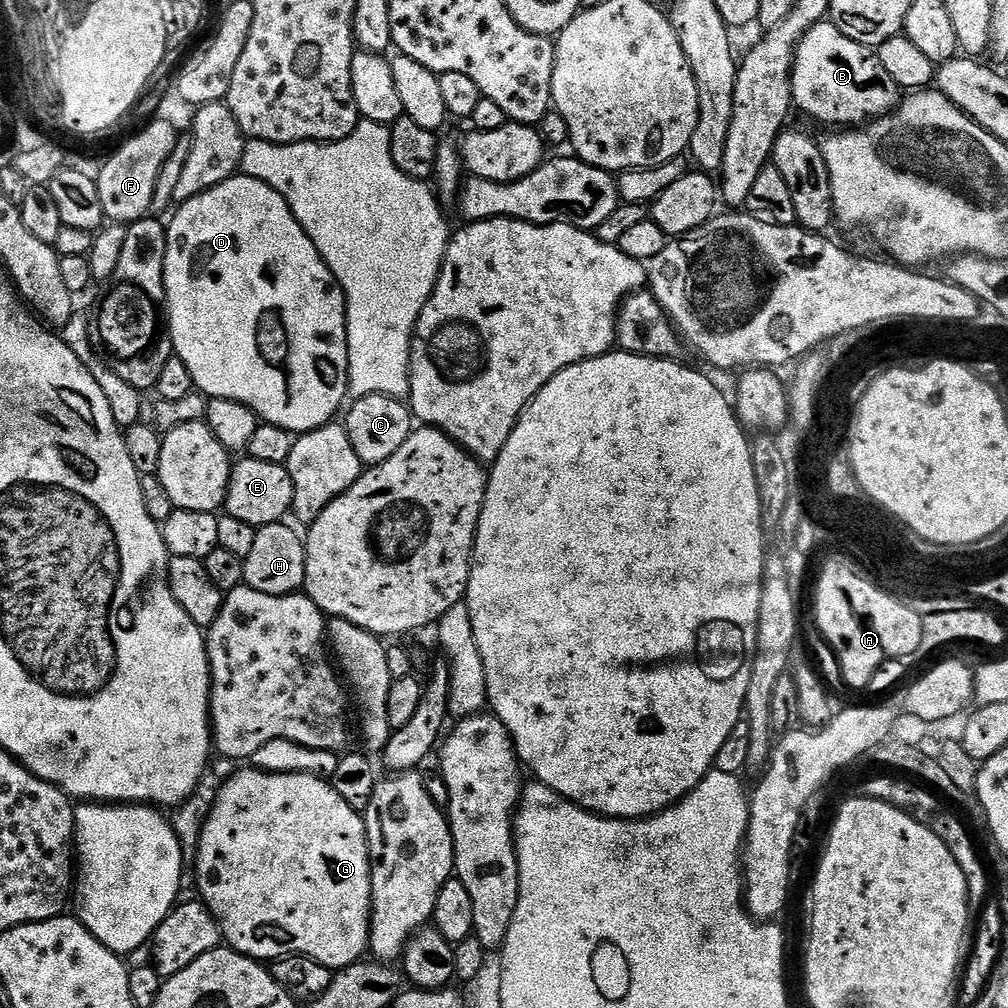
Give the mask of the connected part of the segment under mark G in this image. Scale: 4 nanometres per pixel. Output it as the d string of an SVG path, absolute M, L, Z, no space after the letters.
M251 766L241 768L244 768L241 772L236 772L223 781L217 800L214 801L208 820L201 831L194 863L196 869L194 888L199 899L216 919L223 943L233 948L235 952L241 952L242 955L251 956L253 960L261 962L271 962L279 960L282 956L295 954L310 958L333 970L349 968L363 957L360 956L363 952L369 951L368 939L372 936L372 859L363 815L355 812L350 802L346 802L346 798L342 798L342 794L338 794L338 790L334 790L329 781L317 776L260 772Z

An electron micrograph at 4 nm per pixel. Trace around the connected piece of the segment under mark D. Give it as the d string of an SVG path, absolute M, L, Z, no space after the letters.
M237 174L232 179L190 198L175 209L176 217L167 225L168 249L164 263L164 298L168 309L168 336L175 356L186 362L193 385L205 397L217 400L226 398L250 406L265 424L273 424L293 434L303 434L318 430L324 424L337 419L336 411L345 407L344 399L349 399L348 390L348 319L346 302L340 284L334 278L330 266L318 254L314 242L302 230L294 218L290 206L270 186L254 178Z

